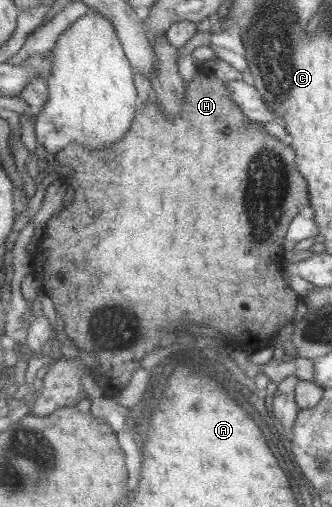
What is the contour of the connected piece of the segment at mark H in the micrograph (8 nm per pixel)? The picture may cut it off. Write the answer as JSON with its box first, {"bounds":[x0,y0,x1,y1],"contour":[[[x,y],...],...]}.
{"bounds":[30,67,309,398],"contour":[[[199,67],[194,79],[191,79],[189,84],[184,85],[184,103],[181,106],[180,113],[177,113],[176,118],[167,119],[163,114],[163,111],[159,108],[157,103],[154,102],[153,98],[150,99],[149,103],[142,104],[140,109],[137,109],[135,120],[133,121],[133,129],[129,129],[129,131],[122,137],[122,140],[116,141],[116,144],[108,147],[106,151],[98,151],[98,150],[86,150],[84,146],[80,146],[80,144],[71,144],[67,149],[64,149],[60,154],[55,156],[56,161],[62,166],[69,166],[74,169],[74,173],[72,174],[72,178],[63,179],[68,185],[72,186],[74,189],[73,201],[69,208],[63,209],[59,214],[53,214],[51,218],[46,222],[44,226],[43,236],[41,237],[41,242],[39,243],[38,253],[34,250],[30,252],[32,256],[32,271],[38,275],[38,273],[42,273],[42,275],[38,275],[38,277],[42,277],[44,279],[44,294],[48,295],[52,301],[54,302],[54,309],[56,310],[56,316],[61,318],[64,321],[64,335],[63,337],[69,337],[74,341],[74,345],[82,351],[87,351],[89,353],[94,353],[97,355],[97,362],[90,367],[91,373],[93,373],[93,378],[95,382],[100,386],[100,389],[104,396],[110,398],[114,398],[122,389],[126,387],[128,381],[130,381],[130,375],[134,373],[135,369],[140,367],[142,357],[146,355],[146,353],[150,353],[152,349],[156,349],[158,347],[158,343],[160,343],[160,339],[164,337],[164,335],[168,335],[168,333],[172,333],[172,335],[192,335],[196,336],[196,333],[193,334],[190,331],[174,331],[176,329],[176,325],[178,323],[188,323],[191,325],[199,325],[204,327],[211,327],[212,329],[216,329],[221,337],[225,337],[226,339],[230,339],[232,343],[232,347],[234,349],[240,349],[240,351],[245,351],[246,354],[251,354],[256,351],[258,348],[262,348],[263,346],[268,346],[275,339],[276,332],[279,328],[282,328],[291,317],[295,315],[295,305],[300,300],[297,294],[287,286],[285,280],[283,280],[283,256],[286,251],[283,249],[283,237],[285,236],[288,224],[290,220],[298,214],[298,210],[309,205],[309,199],[307,194],[307,183],[306,180],[300,175],[300,172],[297,170],[295,164],[295,152],[292,148],[289,147],[286,141],[281,142],[274,137],[266,134],[266,132],[262,129],[262,123],[252,121],[248,117],[246,117],[237,105],[234,105],[227,98],[227,90],[226,83],[222,83],[222,81],[216,79],[214,75],[210,71],[202,69]]]}

